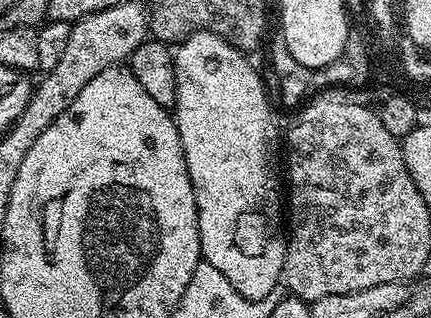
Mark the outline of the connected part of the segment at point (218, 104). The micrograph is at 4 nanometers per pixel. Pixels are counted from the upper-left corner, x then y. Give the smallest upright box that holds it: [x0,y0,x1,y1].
[174,33,286,301]

